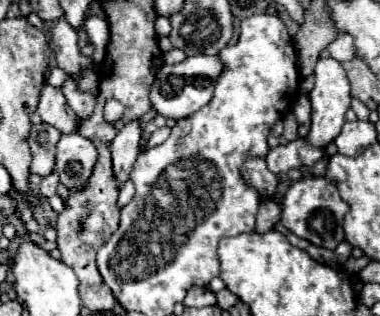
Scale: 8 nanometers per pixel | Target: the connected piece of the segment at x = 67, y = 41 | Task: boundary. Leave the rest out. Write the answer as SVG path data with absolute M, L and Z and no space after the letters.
M63 17L55 23L51 31L51 45L55 51L57 65L73 79L77 79L81 67L93 67L93 61L83 61L77 47L77 31L73 31L73 27L69 27Z

